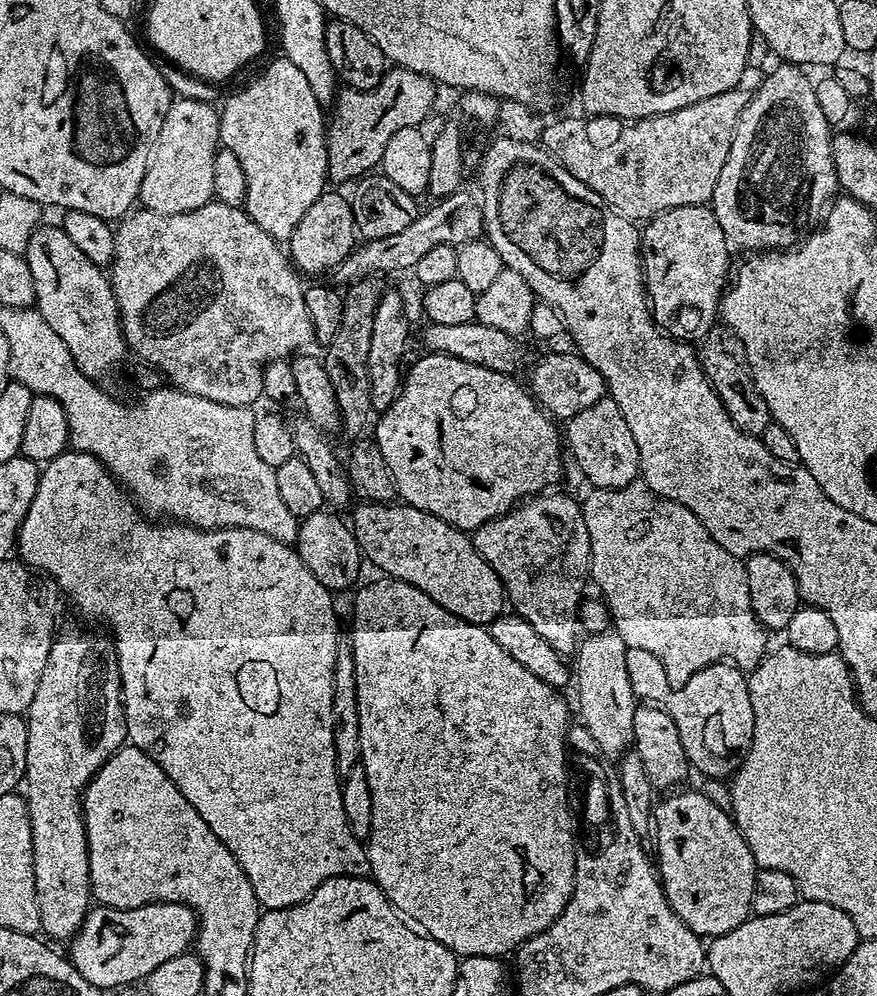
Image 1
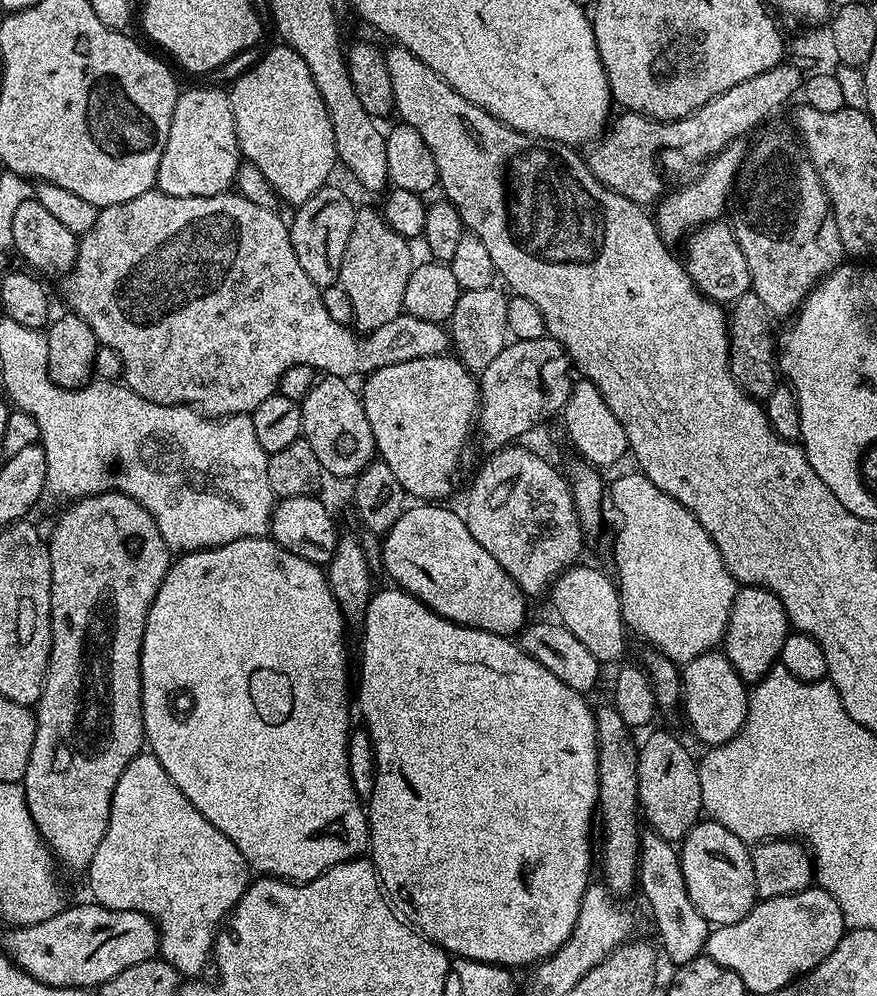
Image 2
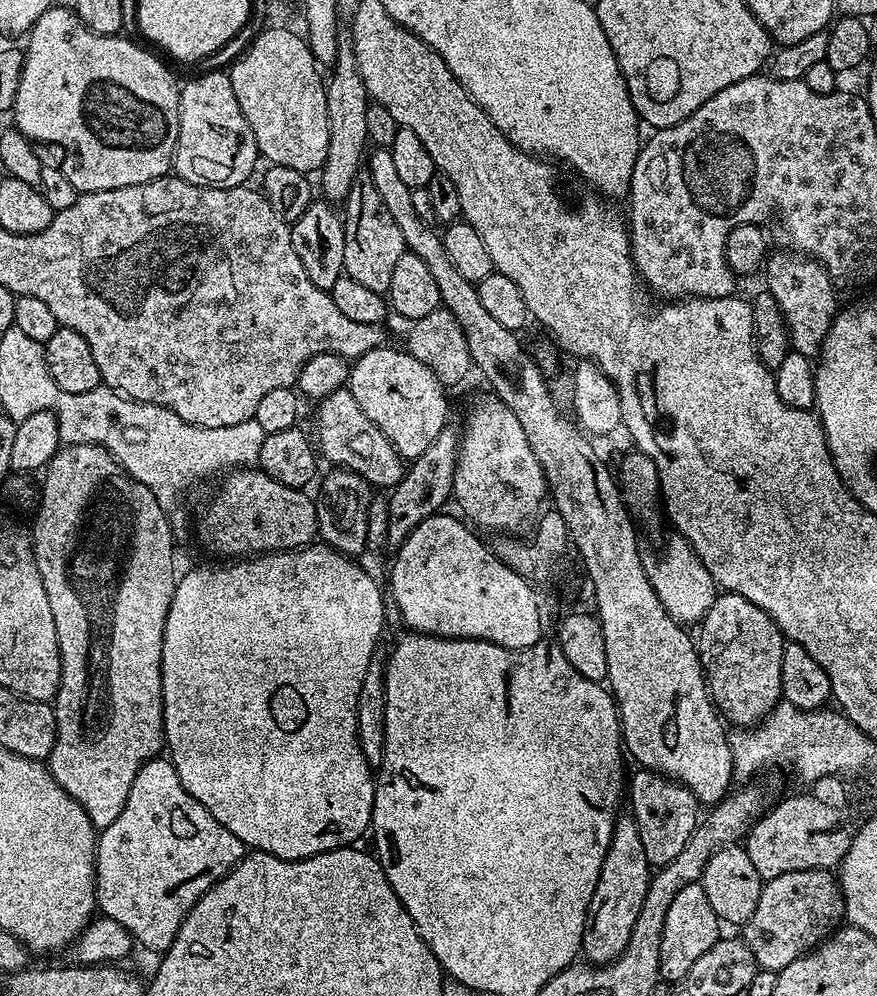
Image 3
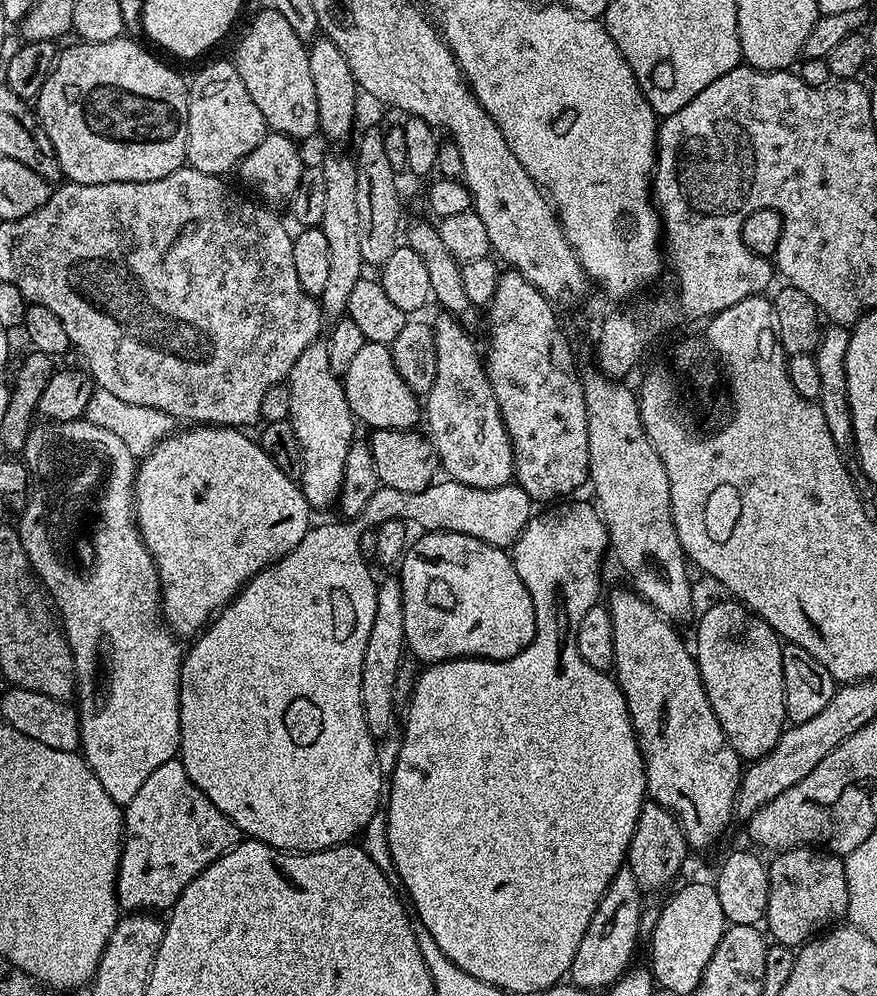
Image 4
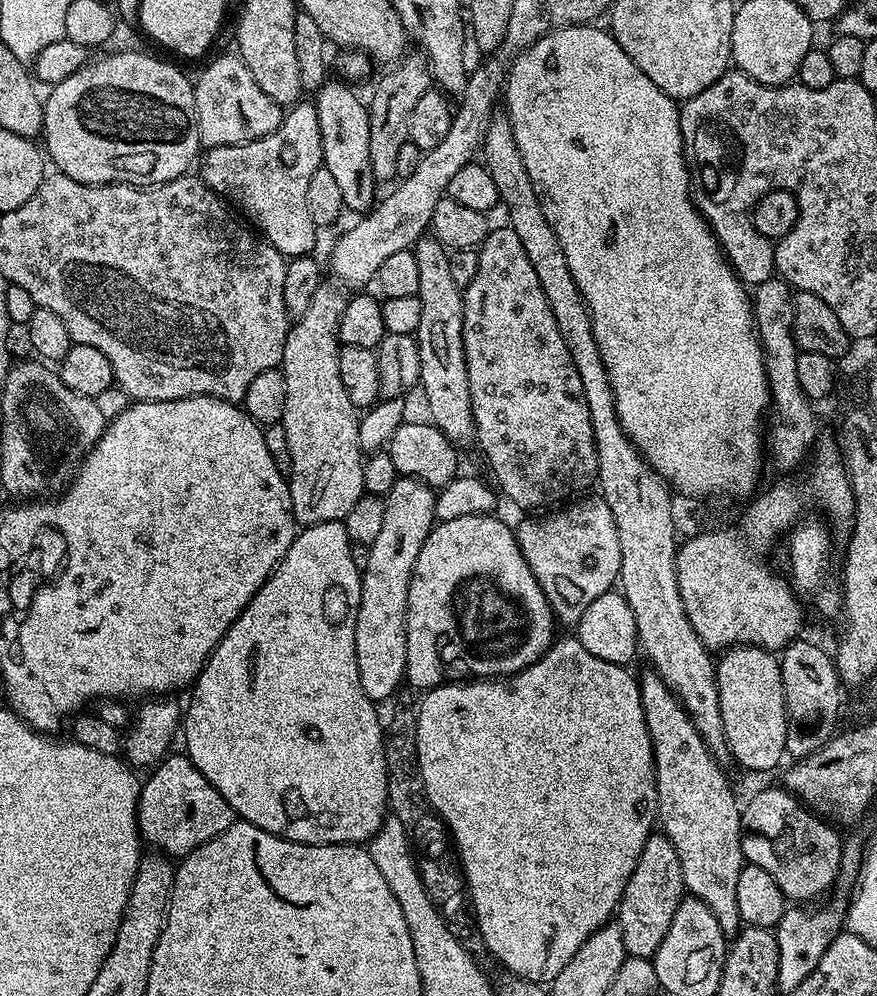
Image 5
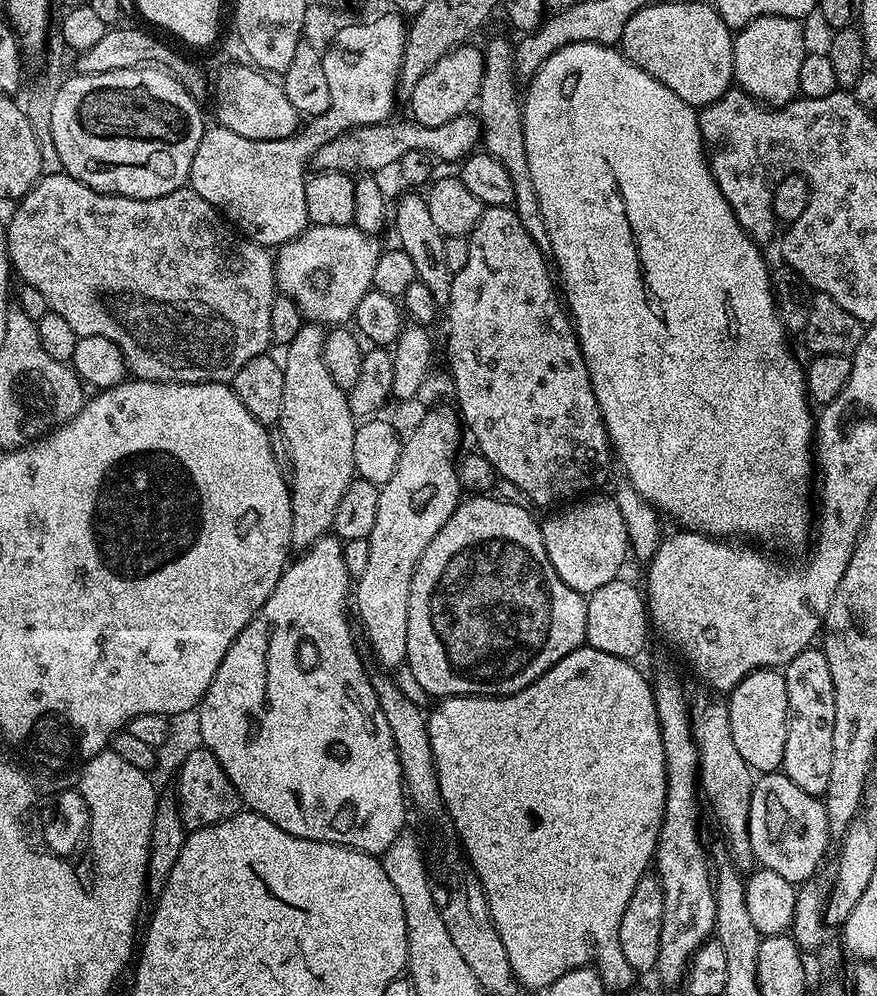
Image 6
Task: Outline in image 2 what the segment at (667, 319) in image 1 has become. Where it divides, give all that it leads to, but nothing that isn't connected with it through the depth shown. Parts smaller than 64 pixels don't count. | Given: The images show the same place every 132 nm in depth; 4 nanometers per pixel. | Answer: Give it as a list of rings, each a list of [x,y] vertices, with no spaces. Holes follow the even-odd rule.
[[[719,219],[701,224],[687,237],[687,244],[682,263],[703,296],[724,306],[750,291],[750,265],[746,263],[746,254],[742,254],[742,246],[738,246],[738,238],[732,233],[731,223]]]

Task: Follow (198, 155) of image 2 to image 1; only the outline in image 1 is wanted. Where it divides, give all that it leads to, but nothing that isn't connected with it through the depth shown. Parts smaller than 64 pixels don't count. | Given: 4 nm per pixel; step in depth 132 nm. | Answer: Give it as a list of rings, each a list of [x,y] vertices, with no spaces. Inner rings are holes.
[[[173,99],[142,180],[139,203],[162,216],[186,214],[206,206],[214,196],[214,164],[221,147],[219,111],[204,100]]]

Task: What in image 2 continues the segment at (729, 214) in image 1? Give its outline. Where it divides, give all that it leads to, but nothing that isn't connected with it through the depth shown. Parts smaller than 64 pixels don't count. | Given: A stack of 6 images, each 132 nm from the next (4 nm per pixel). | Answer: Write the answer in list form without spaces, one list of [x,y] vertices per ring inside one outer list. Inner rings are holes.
[[[768,132],[757,138],[752,153],[743,161],[738,188],[744,193],[735,197],[736,209],[730,217],[732,233],[738,238],[738,246],[742,246],[742,254],[746,254],[746,263],[750,265],[750,291],[762,298],[762,306],[766,306],[768,313],[776,318],[791,317],[799,312],[817,284],[846,260],[838,234],[838,222],[832,213],[832,203],[828,201],[826,190],[818,178],[818,170],[808,159],[799,139],[789,132]]]

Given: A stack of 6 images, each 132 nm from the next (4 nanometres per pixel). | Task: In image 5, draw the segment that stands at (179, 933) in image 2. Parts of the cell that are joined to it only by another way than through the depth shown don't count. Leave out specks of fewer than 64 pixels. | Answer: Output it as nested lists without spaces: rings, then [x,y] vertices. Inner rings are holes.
[[[187,754],[179,755],[165,756],[147,773],[148,781],[145,779],[141,783],[140,801],[136,811],[136,825],[140,828],[141,841],[145,845],[153,844],[156,847],[153,849],[159,850],[169,858],[183,858],[190,855],[198,846],[210,842],[210,838],[222,834],[222,830],[226,830],[234,823],[234,813],[226,798],[222,798],[222,794],[218,794],[218,790],[214,790],[214,786],[206,782],[206,778]]]

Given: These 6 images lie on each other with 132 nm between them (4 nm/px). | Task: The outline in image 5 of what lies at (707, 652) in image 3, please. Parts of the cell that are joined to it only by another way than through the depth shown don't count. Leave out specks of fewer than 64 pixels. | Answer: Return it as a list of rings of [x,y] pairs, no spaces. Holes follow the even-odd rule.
[[[732,646],[719,657],[716,664],[716,685],[718,686],[718,702],[722,706],[722,726],[726,734],[726,743],[731,759],[737,760],[744,768],[749,768],[752,772],[768,772],[771,768],[776,768],[780,764],[780,759],[786,756],[786,734],[788,733],[788,715],[784,709],[784,687],[782,686],[782,674],[780,673],[779,659],[769,649],[763,646]]]

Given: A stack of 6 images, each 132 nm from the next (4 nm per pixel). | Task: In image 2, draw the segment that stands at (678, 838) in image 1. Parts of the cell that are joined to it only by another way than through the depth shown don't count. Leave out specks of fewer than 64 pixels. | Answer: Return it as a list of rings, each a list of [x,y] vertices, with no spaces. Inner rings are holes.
[[[704,818],[689,830],[678,851],[686,894],[690,894],[690,902],[694,902],[698,914],[702,914],[709,925],[733,924],[750,914],[758,897],[749,845],[730,834],[726,826],[711,818]]]

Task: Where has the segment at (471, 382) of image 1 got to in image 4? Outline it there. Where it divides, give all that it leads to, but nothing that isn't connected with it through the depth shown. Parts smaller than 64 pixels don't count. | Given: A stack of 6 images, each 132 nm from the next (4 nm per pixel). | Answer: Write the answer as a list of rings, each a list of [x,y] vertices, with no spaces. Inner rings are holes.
[[[365,343],[362,350],[358,350],[357,356],[350,361],[350,370],[342,377],[346,402],[350,406],[353,417],[364,424],[369,424],[369,429],[377,428],[402,428],[412,430],[417,427],[416,423],[422,420],[422,404],[416,395],[402,382],[398,370],[394,366],[391,347],[387,344],[369,344]]]

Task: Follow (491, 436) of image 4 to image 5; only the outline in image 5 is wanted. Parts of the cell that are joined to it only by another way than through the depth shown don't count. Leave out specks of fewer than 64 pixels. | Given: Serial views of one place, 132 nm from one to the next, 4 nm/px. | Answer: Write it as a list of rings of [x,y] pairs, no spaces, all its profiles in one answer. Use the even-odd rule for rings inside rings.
[[[425,234],[416,241],[414,251],[418,258],[418,290],[422,306],[422,318],[414,333],[416,351],[420,354],[418,371],[420,384],[424,387],[424,400],[428,403],[431,423],[447,440],[457,446],[463,446],[476,435],[476,424],[472,420],[470,402],[470,382],[466,374],[466,354],[462,342],[464,325],[464,294],[461,288],[454,286],[450,274],[449,249],[436,241],[436,237]]]

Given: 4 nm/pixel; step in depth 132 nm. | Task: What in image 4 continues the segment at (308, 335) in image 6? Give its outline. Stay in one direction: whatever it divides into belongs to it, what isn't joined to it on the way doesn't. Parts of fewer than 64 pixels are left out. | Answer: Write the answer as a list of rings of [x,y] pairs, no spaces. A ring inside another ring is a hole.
[[[351,155],[332,156],[328,161],[323,161],[322,167],[326,178],[326,203],[318,227],[322,234],[326,234],[326,243],[330,249],[330,270],[326,290],[322,290],[318,303],[325,317],[340,318],[347,313],[350,294],[366,271],[358,234],[358,174],[355,159]],[[317,342],[306,346],[298,362],[290,370],[286,381],[290,390],[290,414],[288,419],[298,434],[302,446],[302,478],[298,482],[309,509],[328,508],[337,503],[342,490],[342,474],[346,471],[346,454],[354,439],[354,417],[346,402],[341,377],[330,370],[330,354],[327,343]]]

